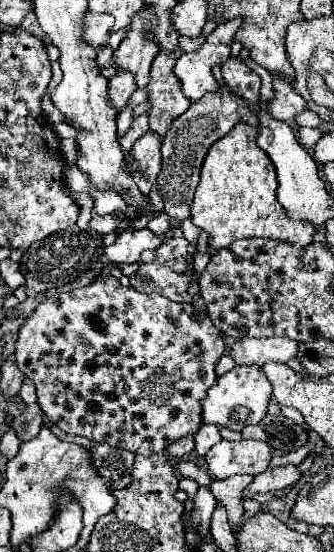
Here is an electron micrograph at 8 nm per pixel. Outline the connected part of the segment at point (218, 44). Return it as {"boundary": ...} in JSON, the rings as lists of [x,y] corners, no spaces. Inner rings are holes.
{"boundary":[[[232,20],[214,28],[214,32],[206,36],[206,42],[196,52],[182,54],[176,60],[174,74],[178,76],[182,92],[190,102],[198,102],[206,92],[220,90],[212,76],[212,68],[230,58],[230,42],[238,26],[240,20]]]}

